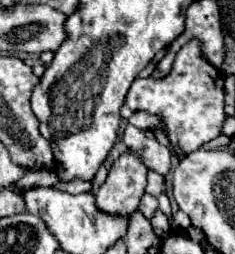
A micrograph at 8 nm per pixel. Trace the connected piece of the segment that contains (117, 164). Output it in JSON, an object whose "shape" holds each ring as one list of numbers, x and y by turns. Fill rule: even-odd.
{"shape":[[136,151,120,155,108,171,106,183,96,193,98,209,112,215,130,215,136,211,146,191,148,167]]}

